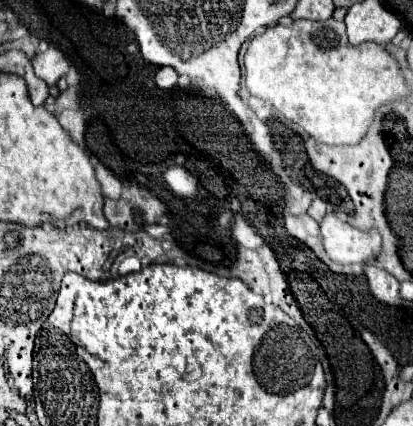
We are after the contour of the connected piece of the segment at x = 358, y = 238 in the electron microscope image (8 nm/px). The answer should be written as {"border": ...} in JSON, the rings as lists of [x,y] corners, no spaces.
{"border":[[[334,213],[324,215],[322,225],[322,243],[330,259],[338,263],[366,263],[376,257],[380,251],[380,233],[378,231],[360,231],[344,221],[340,221]]]}

